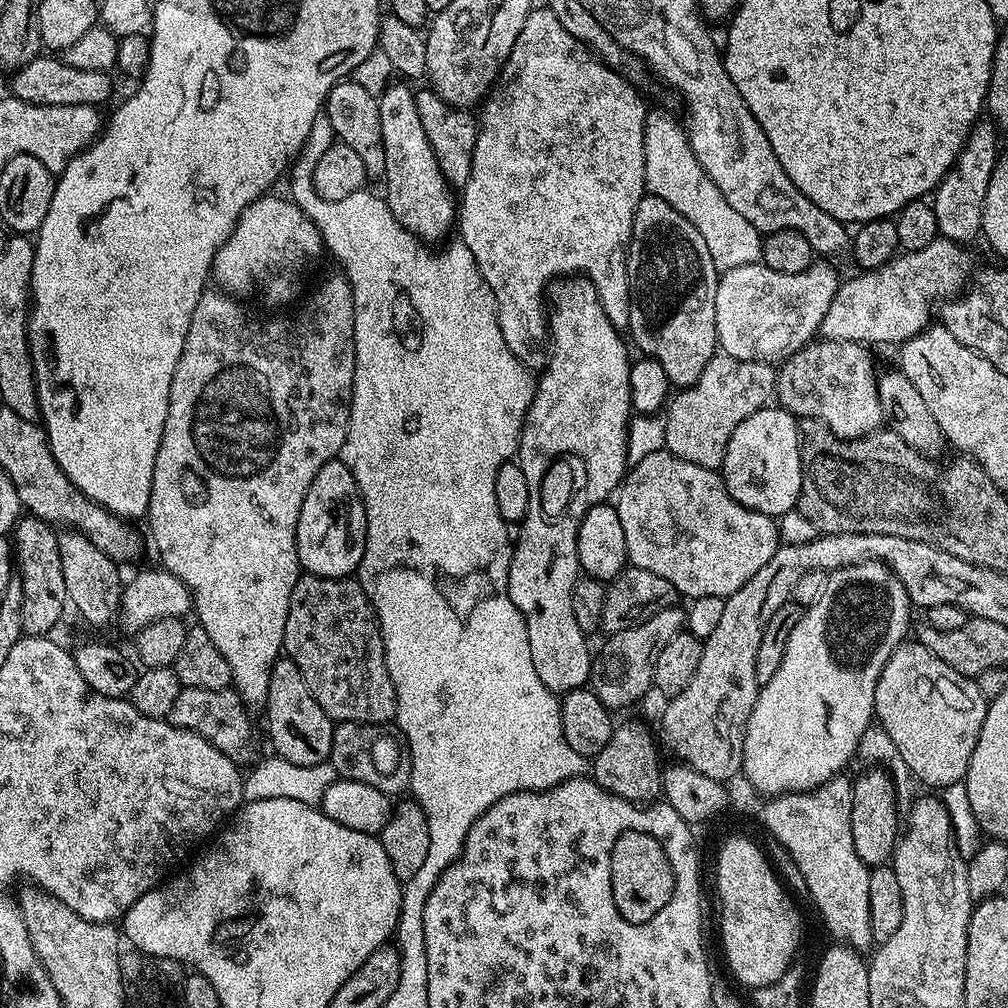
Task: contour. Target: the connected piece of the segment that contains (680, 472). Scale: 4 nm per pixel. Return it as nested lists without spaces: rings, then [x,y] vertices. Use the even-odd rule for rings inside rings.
[[[667,450],[649,454],[642,458],[642,462],[627,469],[615,493],[614,507],[626,534],[628,564],[650,570],[650,574],[658,574],[658,578],[666,578],[676,593],[681,597],[688,596],[689,601],[715,596],[727,598],[734,594],[746,586],[746,582],[750,582],[770,558],[774,558],[781,545],[777,521],[734,502],[726,490],[723,475],[717,469],[694,466],[694,462],[686,462],[686,458],[678,458]]]

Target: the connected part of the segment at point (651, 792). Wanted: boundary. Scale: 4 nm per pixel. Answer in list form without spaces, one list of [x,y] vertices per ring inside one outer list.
[[[632,720],[629,724],[617,723],[612,729],[610,742],[591,761],[590,776],[605,792],[627,800],[629,804],[647,805],[655,801],[662,792],[662,763],[656,753],[658,742],[644,724]]]

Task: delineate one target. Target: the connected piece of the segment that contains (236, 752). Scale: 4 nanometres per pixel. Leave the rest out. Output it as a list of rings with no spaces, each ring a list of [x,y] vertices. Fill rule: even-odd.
[[[231,686],[222,690],[181,687],[166,719],[175,728],[185,728],[198,734],[206,742],[210,742],[210,746],[222,750],[222,754],[233,760],[237,766],[248,766],[257,759],[256,740],[252,737],[252,720],[248,715],[248,705],[242,702],[236,689]]]

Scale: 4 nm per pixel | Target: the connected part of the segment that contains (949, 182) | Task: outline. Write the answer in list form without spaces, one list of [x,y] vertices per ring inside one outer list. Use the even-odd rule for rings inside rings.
[[[978,122],[972,128],[968,141],[956,159],[956,165],[949,170],[936,188],[930,203],[934,210],[934,218],[938,218],[940,236],[946,240],[953,240],[961,246],[971,245],[975,236],[981,235],[982,210],[986,202],[986,190],[990,190],[990,178],[996,169],[996,162],[1000,159],[1002,145],[996,141],[998,129],[991,122]]]

